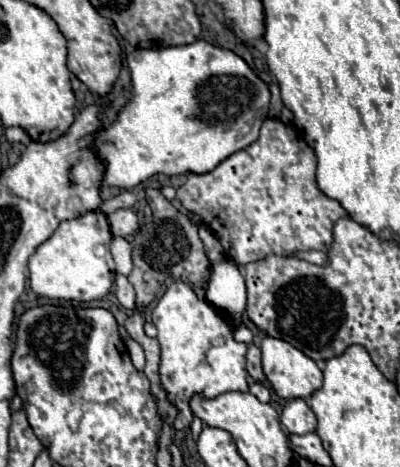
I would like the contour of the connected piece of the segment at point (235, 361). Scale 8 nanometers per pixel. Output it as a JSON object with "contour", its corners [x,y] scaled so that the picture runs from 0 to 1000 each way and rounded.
{"contour":[[[435,604],[410,634],[395,642],[395,651],[380,660],[375,672],[380,694],[395,702],[395,732],[400,732],[400,818],[405,831],[420,844],[425,865],[445,878],[445,891],[435,899],[435,916],[440,921],[460,921],[475,904],[480,904],[480,882],[475,882],[475,857],[480,848],[505,848],[505,852],[540,852],[560,839],[580,839],[580,835],[600,835],[600,839],[620,839],[620,818],[615,818],[615,737],[595,737],[580,724],[580,698],[575,690],[550,677],[550,668],[515,642],[500,642],[485,621],[460,608],[460,604]]]}

